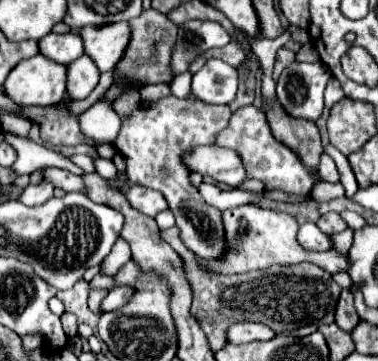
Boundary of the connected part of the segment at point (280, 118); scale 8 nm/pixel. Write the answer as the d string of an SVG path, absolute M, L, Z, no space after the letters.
M262 103L262 109L266 111L268 125L272 129L272 135L282 145L288 145L288 149L296 151L300 161L306 165L306 169L316 171L320 163L320 155L324 153L320 145L320 131L316 123L304 121L304 119L292 119L286 115L286 111L276 105Z

